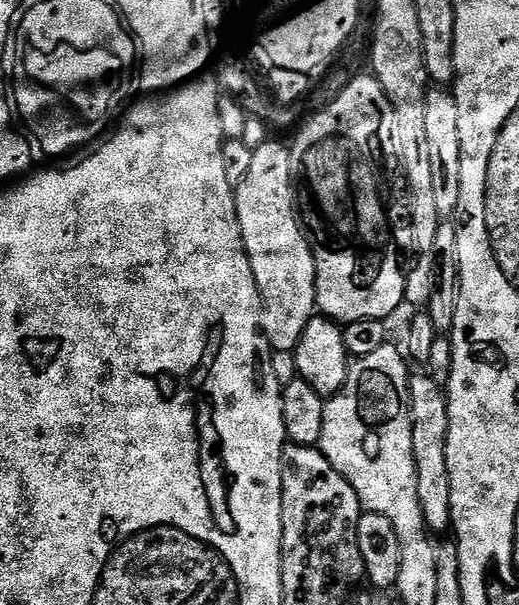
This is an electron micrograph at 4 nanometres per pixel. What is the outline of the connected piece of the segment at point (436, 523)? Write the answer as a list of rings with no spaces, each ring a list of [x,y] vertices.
[[[430,374],[412,375],[407,381],[411,399],[413,426],[413,458],[417,466],[417,502],[421,502],[423,517],[432,533],[451,528],[451,491],[447,469],[447,435],[449,434],[449,406],[444,385]]]

